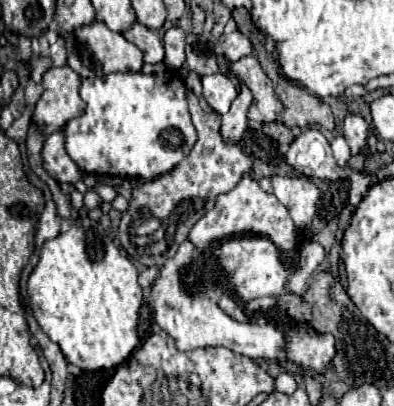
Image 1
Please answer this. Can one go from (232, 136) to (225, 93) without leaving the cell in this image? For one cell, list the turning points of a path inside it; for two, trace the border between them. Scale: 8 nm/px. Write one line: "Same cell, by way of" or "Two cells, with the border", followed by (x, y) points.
Two cells, with the border (222, 115), (225, 115), (227, 112), (229, 112), (231, 104), (235, 101), (235, 98), (237, 98), (238, 96), (238, 90)

